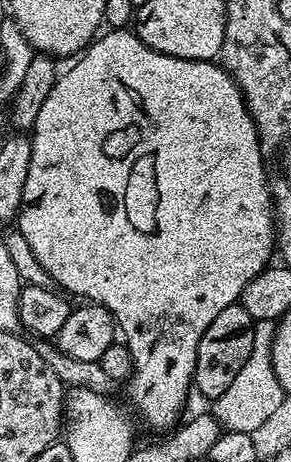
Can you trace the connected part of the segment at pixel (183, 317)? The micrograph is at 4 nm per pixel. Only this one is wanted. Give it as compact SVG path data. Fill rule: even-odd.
M110 28L105 32L106 35L103 33L95 37L77 55L75 62L78 63L75 66L67 70L65 67L59 73L52 92L48 92L44 104L40 104L40 112L29 135L32 164L28 164L28 180L24 184L16 230L24 236L24 240L28 240L32 252L36 252L36 260L44 264L44 272L48 272L55 287L63 286L58 288L67 295L75 294L78 300L108 308L134 361L134 372L128 379L130 398L152 429L169 431L179 421L178 413L186 397L192 394L196 348L200 344L200 336L208 332L208 324L212 324L212 320L216 320L224 308L235 305L241 299L244 288L248 288L248 280L271 265L273 258L270 257L275 257L274 200L270 196L270 181L266 179L266 161L260 152L258 129L242 99L241 90L225 66L214 60L197 62L161 54L148 48L148 44L144 44L144 40L140 40L130 28Z

